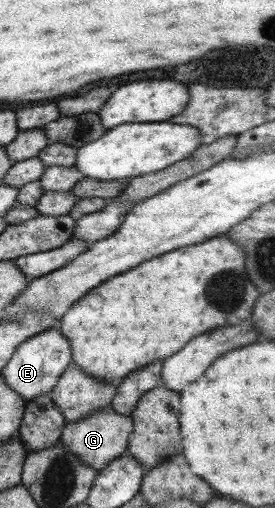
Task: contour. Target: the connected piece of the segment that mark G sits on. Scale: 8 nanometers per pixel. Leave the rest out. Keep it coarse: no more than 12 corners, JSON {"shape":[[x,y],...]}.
{"shape":[[110,407],[65,423],[60,444],[102,470],[127,449],[133,422]]}

